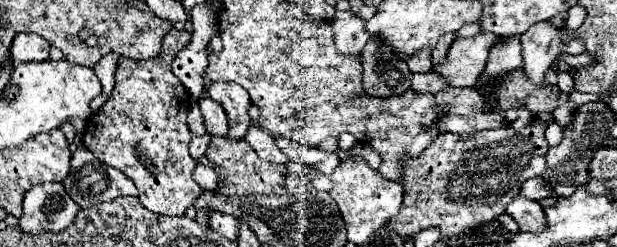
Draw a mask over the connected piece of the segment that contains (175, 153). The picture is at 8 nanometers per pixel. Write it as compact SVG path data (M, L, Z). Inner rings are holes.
M172 28L162 50L152 60L120 58L116 86L110 100L86 120L82 142L104 164L120 168L138 188L140 202L156 214L182 216L196 202L202 188L192 180L196 160L188 152L190 130L186 122L190 94L170 70L176 54L190 42L188 30Z

